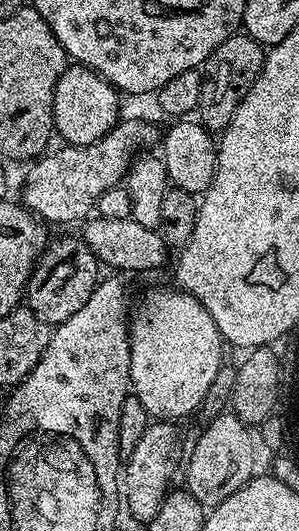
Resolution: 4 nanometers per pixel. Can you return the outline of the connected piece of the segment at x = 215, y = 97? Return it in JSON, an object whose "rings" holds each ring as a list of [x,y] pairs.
{"rings":[[[237,32],[222,40],[218,48],[204,61],[202,73],[202,96],[198,107],[198,118],[205,130],[209,132],[222,132],[230,124],[238,104],[250,92],[254,80],[264,67],[266,57],[265,47],[259,46],[248,34]]]}

